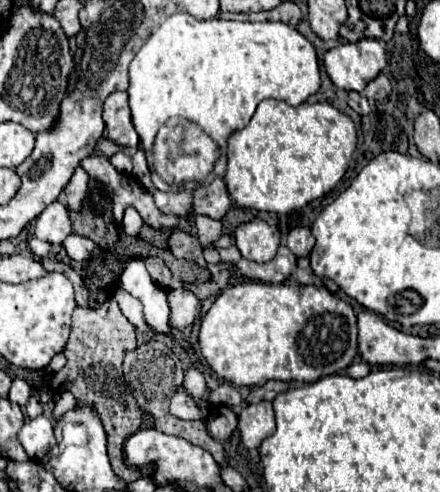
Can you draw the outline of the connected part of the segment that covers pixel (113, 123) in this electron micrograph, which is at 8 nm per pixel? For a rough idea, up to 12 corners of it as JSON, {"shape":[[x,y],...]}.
{"shape":[[125,91],[103,107],[107,137],[129,149],[139,145]]}

